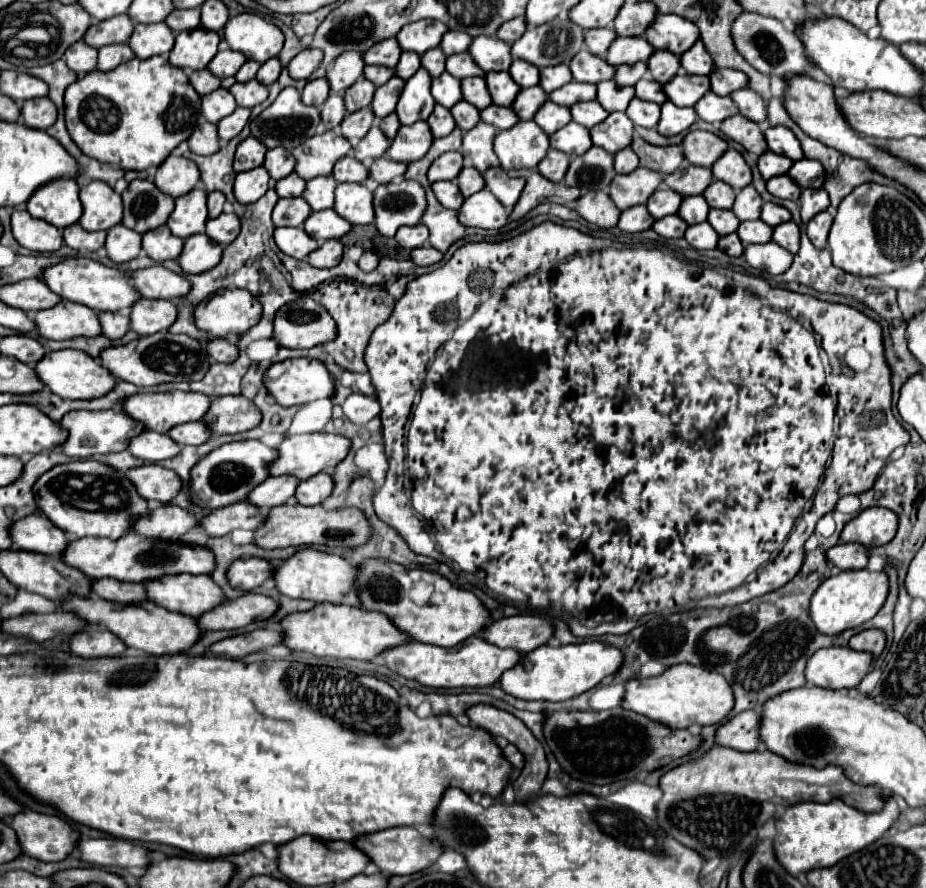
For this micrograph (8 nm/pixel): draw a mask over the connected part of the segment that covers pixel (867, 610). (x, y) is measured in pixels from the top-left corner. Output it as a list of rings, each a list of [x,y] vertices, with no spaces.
[[[847,570],[837,576],[829,576],[811,598],[811,618],[819,632],[823,634],[839,634],[847,628],[857,628],[871,620],[889,594],[889,578],[885,572],[863,570]]]

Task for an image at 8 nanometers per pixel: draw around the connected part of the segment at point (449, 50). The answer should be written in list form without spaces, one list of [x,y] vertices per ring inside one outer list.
[[[449,30],[443,40],[441,40],[441,50],[447,54],[447,56],[453,56],[453,54],[461,54],[461,52],[467,52],[469,50],[469,42],[473,38],[469,34],[461,34],[457,30]]]

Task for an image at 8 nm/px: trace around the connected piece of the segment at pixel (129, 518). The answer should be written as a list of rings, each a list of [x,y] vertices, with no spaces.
[[[77,460],[51,468],[37,480],[33,492],[39,510],[45,512],[55,526],[61,526],[61,530],[77,538],[105,536],[117,540],[131,530],[137,518],[149,514],[147,500],[137,494],[133,482],[115,468],[95,460]]]

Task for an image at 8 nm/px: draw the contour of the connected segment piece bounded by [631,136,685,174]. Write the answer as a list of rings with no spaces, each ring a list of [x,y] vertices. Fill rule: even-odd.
[[[639,136],[633,138],[633,146],[631,148],[639,156],[641,166],[651,168],[651,170],[661,172],[661,174],[671,174],[685,160],[681,146],[653,146],[653,144],[645,142]]]

